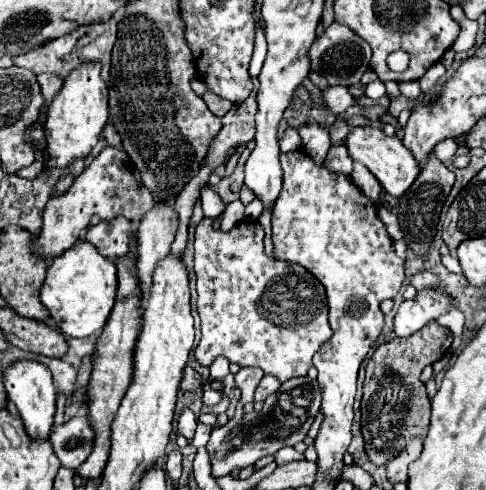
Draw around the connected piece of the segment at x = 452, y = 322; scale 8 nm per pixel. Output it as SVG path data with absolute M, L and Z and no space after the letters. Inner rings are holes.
M452 306L452 308L450 308L446 314L442 314L440 318L436 318L436 322L452 330L452 334L454 334L454 344L452 344L452 348L456 350L456 348L460 346L460 338L462 338L462 328L464 328L464 314L462 314L462 312L460 312L456 306Z

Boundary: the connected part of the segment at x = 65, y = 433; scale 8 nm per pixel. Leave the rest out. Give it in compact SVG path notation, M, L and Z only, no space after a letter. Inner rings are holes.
M74 416L70 422L66 422L62 426L54 426L50 440L52 440L54 452L60 458L62 466L70 468L70 470L76 470L82 462L86 462L86 458L90 456L90 452L94 448L94 430L92 430L90 418L88 416Z

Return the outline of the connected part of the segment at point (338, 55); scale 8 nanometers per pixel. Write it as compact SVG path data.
M332 22L326 28L326 32L310 48L310 70L322 74L332 86L340 84L340 86L348 88L348 86L354 86L360 82L362 74L370 66L370 58L372 58L372 52L370 52L370 46L366 40L356 36L348 26Z

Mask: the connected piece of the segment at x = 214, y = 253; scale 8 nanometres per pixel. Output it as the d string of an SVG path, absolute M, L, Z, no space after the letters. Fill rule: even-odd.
M202 218L196 226L196 262L198 278L198 314L202 320L202 338L196 346L196 360L210 366L218 356L226 356L240 366L258 366L264 374L286 382L294 376L306 376L312 368L314 352L332 336L328 326L328 300L324 286L304 266L282 262L266 256L264 228L258 220L242 220L230 232L214 230L210 218Z

